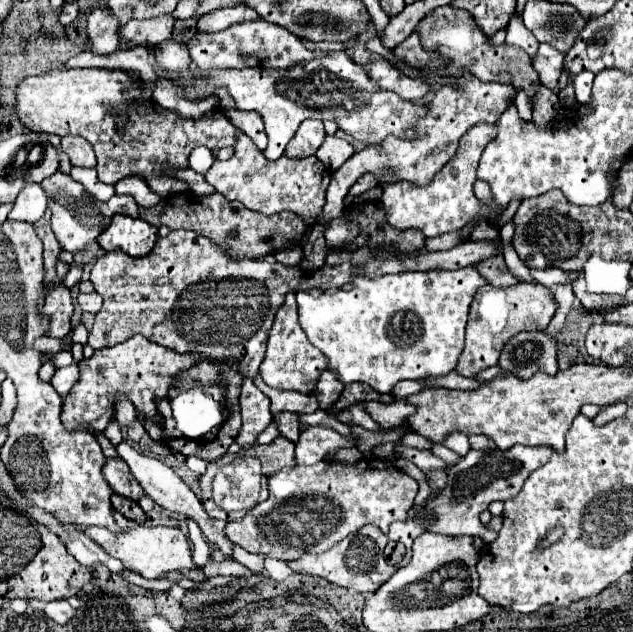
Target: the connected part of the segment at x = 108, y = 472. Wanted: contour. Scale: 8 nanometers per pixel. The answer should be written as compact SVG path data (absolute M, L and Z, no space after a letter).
M108 458L106 464L102 466L102 474L104 474L106 482L110 484L110 488L120 496L140 500L140 496L144 494L142 486L134 480L132 472L128 470L128 466L124 464L122 458Z

